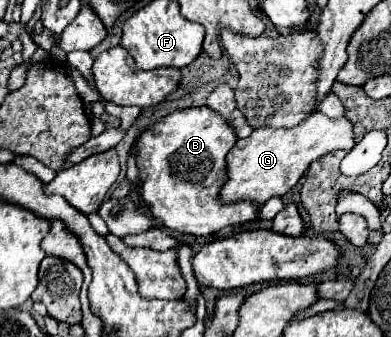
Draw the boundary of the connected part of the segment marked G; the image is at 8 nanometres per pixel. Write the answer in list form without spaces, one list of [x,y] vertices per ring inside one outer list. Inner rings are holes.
[[[315,112],[293,128],[255,128],[251,136],[239,140],[229,152],[229,180],[221,188],[219,196],[223,202],[251,200],[257,204],[265,204],[271,196],[283,196],[285,192],[289,192],[313,160],[335,150],[349,150],[351,146],[353,124],[347,120],[345,114],[339,118],[327,118],[325,114]]]

